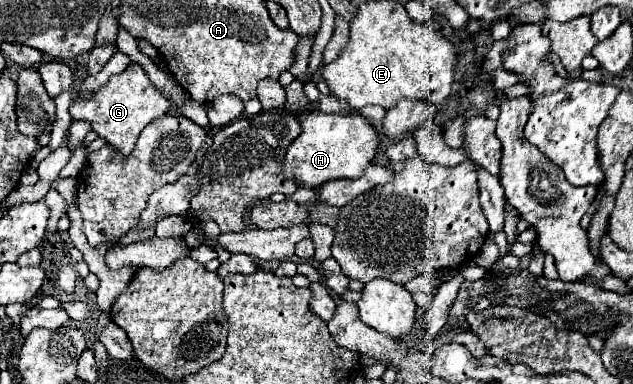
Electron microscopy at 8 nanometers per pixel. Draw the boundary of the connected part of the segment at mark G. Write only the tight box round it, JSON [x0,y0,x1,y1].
[70,63,172,155]

